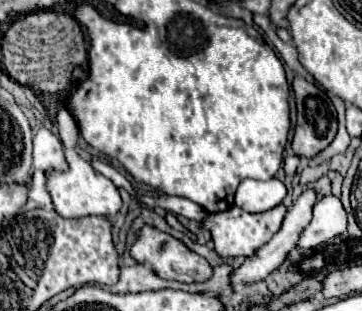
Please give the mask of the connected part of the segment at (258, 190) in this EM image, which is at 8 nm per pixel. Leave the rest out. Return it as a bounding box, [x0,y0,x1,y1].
[235,178,285,212]

